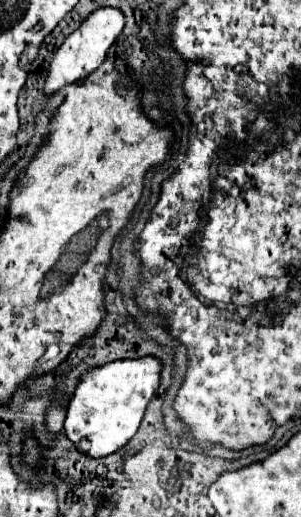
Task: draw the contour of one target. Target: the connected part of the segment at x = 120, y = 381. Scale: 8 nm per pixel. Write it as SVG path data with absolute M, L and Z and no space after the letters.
M145 355L139 359L121 359L101 369L93 369L81 377L73 399L67 405L65 435L83 451L83 439L87 439L87 453L91 457L105 457L121 449L141 427L145 409L161 383L161 359Z

